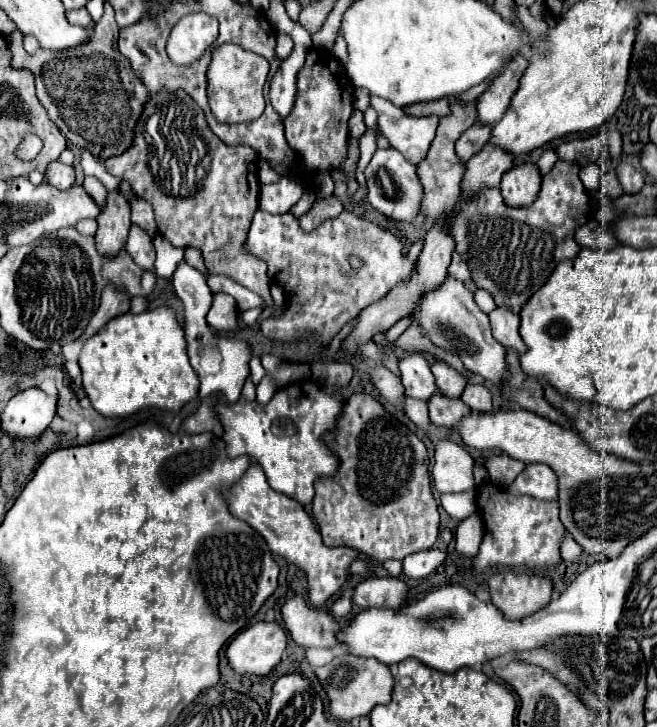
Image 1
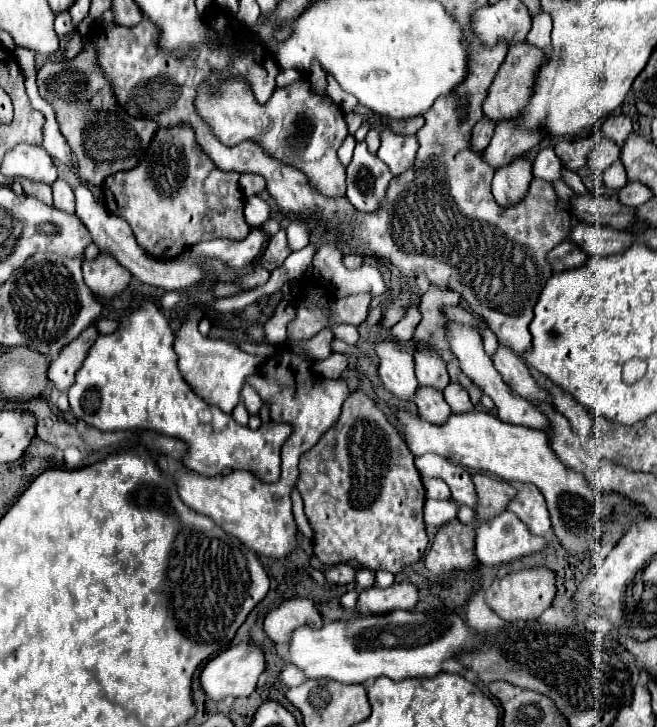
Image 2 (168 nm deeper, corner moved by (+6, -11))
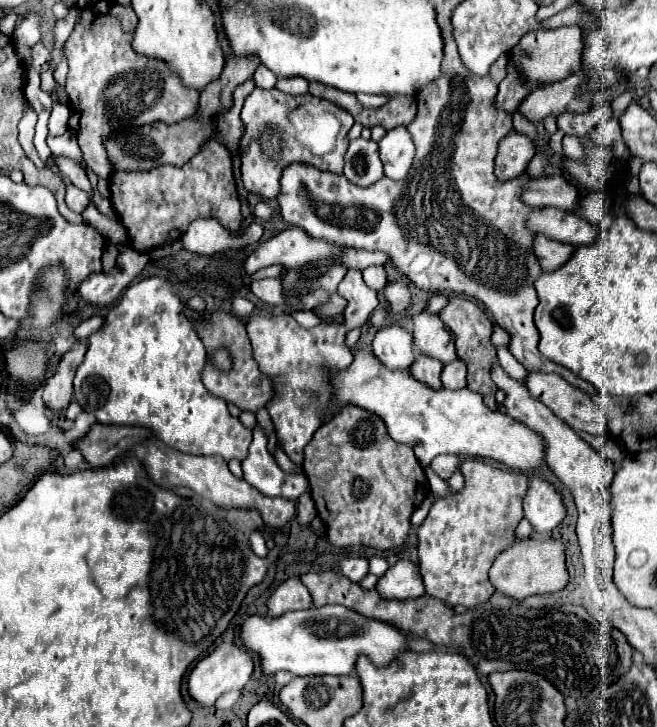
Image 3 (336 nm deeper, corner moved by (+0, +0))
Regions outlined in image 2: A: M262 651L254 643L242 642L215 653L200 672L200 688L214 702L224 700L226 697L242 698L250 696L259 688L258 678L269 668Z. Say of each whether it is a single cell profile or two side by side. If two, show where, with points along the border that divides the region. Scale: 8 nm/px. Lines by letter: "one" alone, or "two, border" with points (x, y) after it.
A: one

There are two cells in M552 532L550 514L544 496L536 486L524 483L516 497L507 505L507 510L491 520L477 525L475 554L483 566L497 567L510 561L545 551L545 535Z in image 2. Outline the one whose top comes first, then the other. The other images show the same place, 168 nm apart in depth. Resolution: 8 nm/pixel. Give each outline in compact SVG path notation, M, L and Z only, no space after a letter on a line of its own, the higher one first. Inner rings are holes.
M527 483L520 486L507 509L526 525L531 535L545 537L552 532L547 502L536 486Z
M508 509L499 514L499 516L495 516L495 518L487 520L487 522L477 525L475 554L479 563L482 563L483 566L497 567L501 565L504 567L510 561L539 551L545 551L545 548L545 537L531 535L531 532L527 531L526 525Z

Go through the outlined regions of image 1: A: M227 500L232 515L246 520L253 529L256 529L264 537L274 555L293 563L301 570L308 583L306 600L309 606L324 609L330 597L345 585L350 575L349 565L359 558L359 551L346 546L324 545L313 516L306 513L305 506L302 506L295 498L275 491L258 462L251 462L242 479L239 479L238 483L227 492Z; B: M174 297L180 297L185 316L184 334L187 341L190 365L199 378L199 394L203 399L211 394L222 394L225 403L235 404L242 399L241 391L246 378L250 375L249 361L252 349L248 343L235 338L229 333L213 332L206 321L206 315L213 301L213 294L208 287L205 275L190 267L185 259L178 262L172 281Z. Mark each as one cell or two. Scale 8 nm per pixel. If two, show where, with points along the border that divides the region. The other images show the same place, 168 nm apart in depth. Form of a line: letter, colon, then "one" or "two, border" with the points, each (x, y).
A: one
B: one

